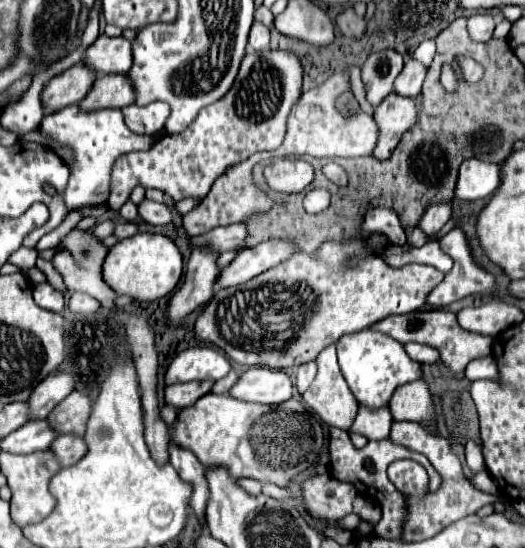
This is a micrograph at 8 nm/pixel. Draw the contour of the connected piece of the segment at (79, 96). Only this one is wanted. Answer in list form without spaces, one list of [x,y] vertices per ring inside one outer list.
[[[82,63],[66,69],[64,73],[52,77],[50,83],[44,87],[40,95],[42,107],[48,113],[52,113],[70,105],[78,105],[84,99],[84,95],[90,91],[90,87],[94,85],[96,77],[98,75]]]

